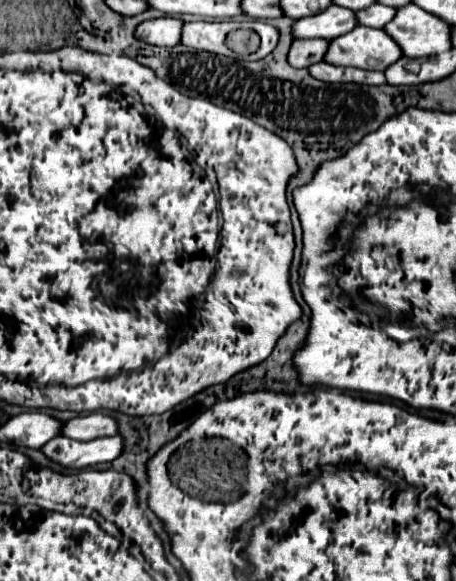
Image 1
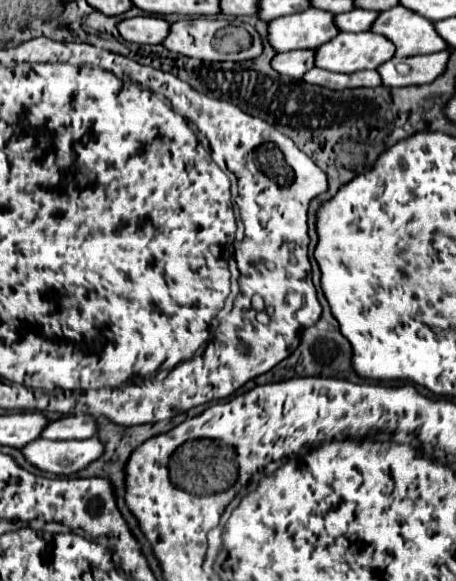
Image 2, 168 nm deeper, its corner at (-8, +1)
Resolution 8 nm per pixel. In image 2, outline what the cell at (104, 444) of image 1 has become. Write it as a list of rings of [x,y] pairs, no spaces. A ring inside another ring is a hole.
[[[37,438],[35,442],[21,448],[25,460],[39,468],[41,472],[57,474],[57,476],[71,476],[97,460],[103,454],[103,444],[99,438],[87,440],[43,440]]]

